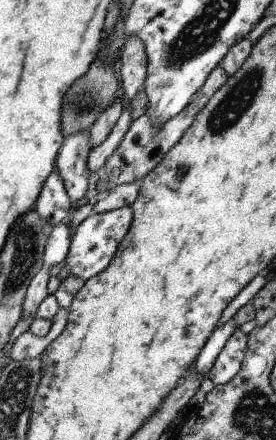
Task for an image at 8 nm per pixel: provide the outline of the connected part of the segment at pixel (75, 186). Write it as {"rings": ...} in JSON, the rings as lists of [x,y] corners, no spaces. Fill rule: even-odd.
{"rings":[[[88,130],[63,139],[58,151],[55,170],[64,183],[71,202],[85,196],[91,175],[88,166],[88,154],[92,150]]]}

